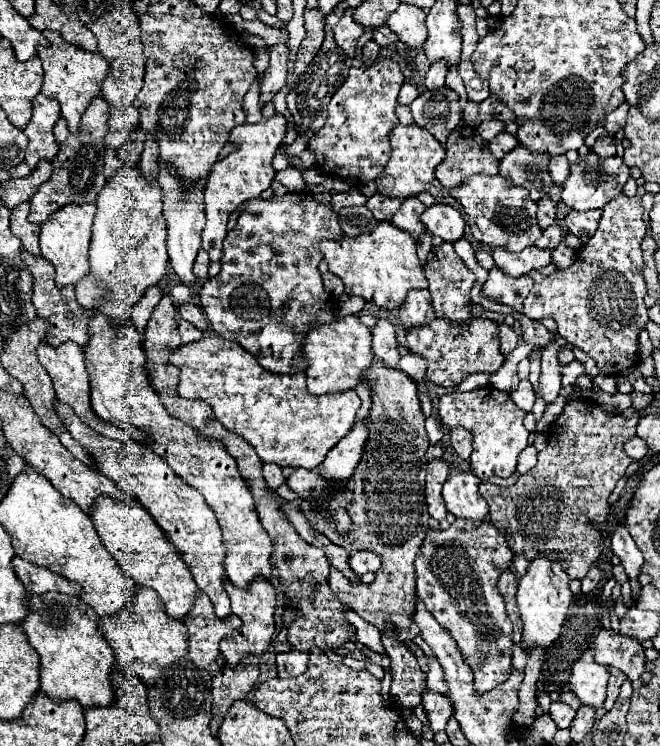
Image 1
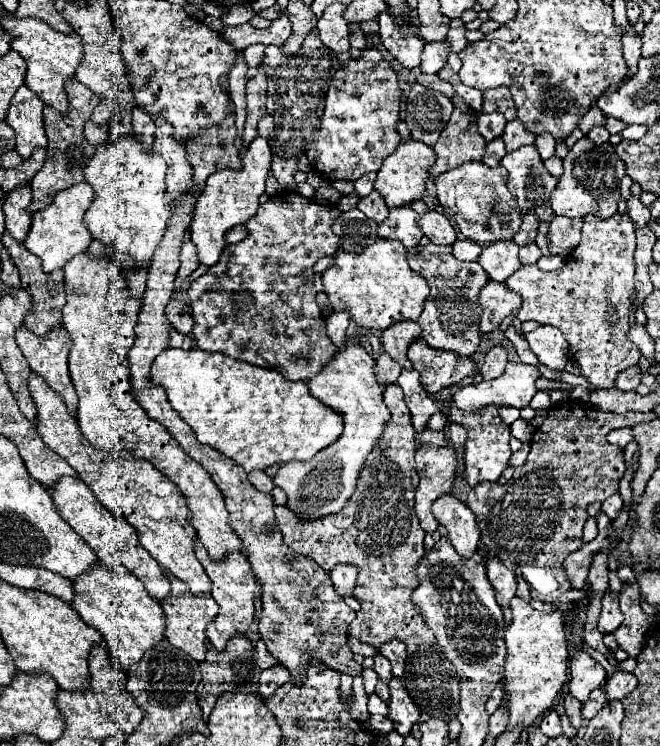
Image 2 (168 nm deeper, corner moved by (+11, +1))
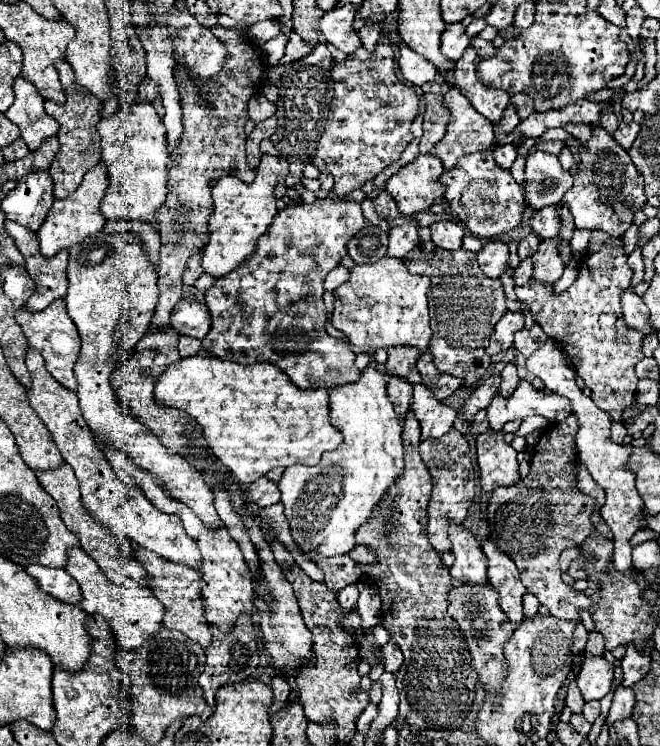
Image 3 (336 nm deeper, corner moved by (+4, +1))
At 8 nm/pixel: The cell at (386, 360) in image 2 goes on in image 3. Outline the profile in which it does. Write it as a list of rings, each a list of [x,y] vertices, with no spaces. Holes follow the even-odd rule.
[[[390,376],[388,398],[394,404],[394,412],[398,414],[398,418],[404,420],[404,416],[410,412],[410,404],[412,404],[412,386],[398,376]]]

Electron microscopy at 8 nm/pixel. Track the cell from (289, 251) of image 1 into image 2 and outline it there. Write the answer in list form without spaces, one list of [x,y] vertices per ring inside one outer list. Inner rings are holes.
[[[281,192],[271,196],[265,204],[259,204],[257,214],[253,216],[253,220],[247,220],[243,226],[247,228],[247,238],[237,242],[237,244],[227,244],[225,252],[221,252],[221,260],[217,264],[213,264],[213,268],[209,268],[199,280],[191,282],[187,296],[191,302],[191,310],[193,310],[193,318],[195,318],[195,328],[193,328],[193,336],[195,342],[201,350],[207,352],[223,352],[225,356],[231,356],[235,360],[245,360],[249,364],[257,364],[257,366],[265,366],[265,368],[273,368],[277,372],[281,372],[281,376],[285,376],[287,380],[309,380],[313,378],[321,366],[333,356],[333,352],[337,350],[337,346],[333,346],[333,342],[327,336],[327,326],[325,326],[325,318],[315,302],[315,288],[313,288],[313,264],[323,258],[323,256],[331,256],[337,248],[339,248],[339,238],[331,232],[331,224],[333,220],[339,216],[339,210],[333,206],[323,206],[317,204],[313,198],[303,198],[299,192]]]

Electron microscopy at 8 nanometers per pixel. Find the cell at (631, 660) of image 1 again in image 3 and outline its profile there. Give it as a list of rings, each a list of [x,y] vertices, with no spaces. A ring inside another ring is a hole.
[[[620,686],[616,692],[614,692],[614,698],[612,698],[612,706],[610,706],[610,712],[608,712],[608,726],[612,726],[614,722],[618,720],[626,720],[632,716],[632,708],[634,708],[634,692],[632,688],[624,688]]]

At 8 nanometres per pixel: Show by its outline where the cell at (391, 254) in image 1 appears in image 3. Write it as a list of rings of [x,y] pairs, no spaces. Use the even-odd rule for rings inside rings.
[[[384,256],[374,264],[358,264],[350,270],[350,280],[336,288],[332,326],[344,332],[346,340],[364,352],[392,346],[410,346],[428,352],[428,340],[432,336],[426,300],[428,288],[428,276],[410,274],[398,258]]]

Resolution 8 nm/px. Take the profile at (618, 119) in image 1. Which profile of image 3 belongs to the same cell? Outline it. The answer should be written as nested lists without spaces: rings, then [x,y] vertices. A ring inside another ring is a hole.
[[[568,122],[568,124],[564,124],[562,128],[564,128],[568,134],[572,134],[574,138],[578,138],[582,144],[586,144],[586,142],[590,140],[590,136],[592,136],[592,128],[590,128],[590,124]]]

